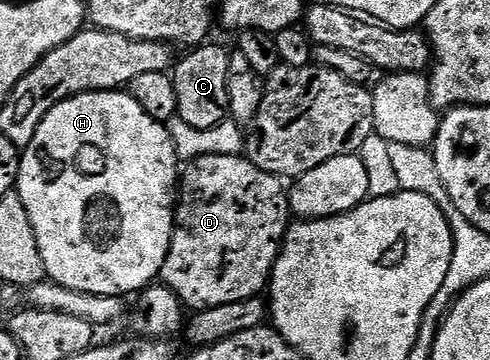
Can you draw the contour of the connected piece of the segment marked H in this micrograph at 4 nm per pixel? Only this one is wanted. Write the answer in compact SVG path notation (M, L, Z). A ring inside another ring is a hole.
M126 91L114 92L83 92L80 96L69 98L49 114L37 126L37 134L33 134L33 142L22 149L19 161L19 179L17 181L17 195L29 214L29 222L35 231L37 246L41 250L41 258L45 262L46 279L54 280L56 284L65 286L69 290L84 292L90 296L105 296L108 298L123 298L126 292L142 293L152 283L151 280L163 271L163 263L169 254L171 235L175 229L175 210L177 207L177 185L181 179L181 161L175 153L173 138L167 132L164 121L149 118L141 106Z

